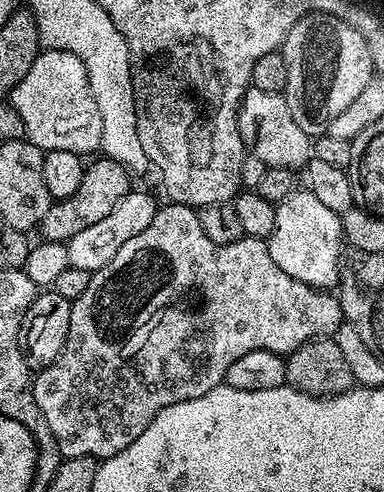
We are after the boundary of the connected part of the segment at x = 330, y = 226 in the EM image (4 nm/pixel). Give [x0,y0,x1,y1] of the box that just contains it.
[266,190,345,290]

